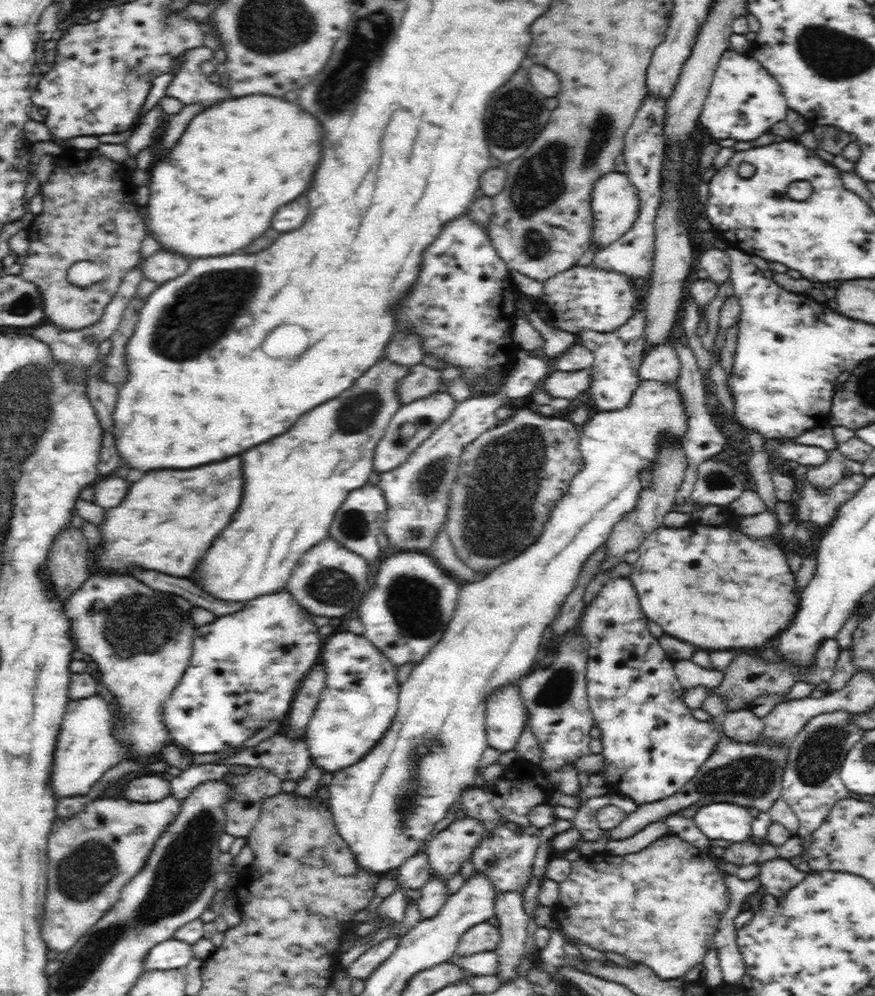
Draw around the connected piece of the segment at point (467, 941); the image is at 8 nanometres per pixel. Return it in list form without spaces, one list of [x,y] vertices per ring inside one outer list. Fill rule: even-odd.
[[[481,922],[471,926],[460,937],[455,954],[470,956],[484,950],[495,950],[500,940],[499,930],[487,922]]]

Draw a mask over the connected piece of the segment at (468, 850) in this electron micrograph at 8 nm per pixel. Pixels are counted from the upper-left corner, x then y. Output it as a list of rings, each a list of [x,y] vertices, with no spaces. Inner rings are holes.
[[[464,817],[430,837],[422,852],[428,855],[431,876],[447,882],[460,872],[462,864],[471,858],[484,835],[485,828],[481,822]]]

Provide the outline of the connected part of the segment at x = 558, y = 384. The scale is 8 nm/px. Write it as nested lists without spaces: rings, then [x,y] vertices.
[[[584,369],[578,372],[560,372],[556,371],[544,378],[537,388],[544,388],[550,397],[560,397],[572,399],[572,396],[582,394],[588,390],[593,378],[593,370]]]

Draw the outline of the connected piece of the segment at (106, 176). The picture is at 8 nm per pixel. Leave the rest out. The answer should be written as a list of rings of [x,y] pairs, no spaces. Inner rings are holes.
[[[96,149],[71,150],[65,159],[58,161],[51,175],[42,185],[43,209],[37,214],[28,228],[29,250],[22,260],[22,279],[38,287],[45,314],[45,321],[62,329],[78,330],[101,319],[106,305],[116,294],[121,280],[128,270],[138,267],[143,258],[139,248],[147,236],[145,224],[140,214],[140,206],[134,200],[136,186],[130,177],[130,169],[123,164],[112,162]],[[84,260],[102,261],[109,269],[104,282],[78,288],[70,284],[67,270],[75,263]]]

